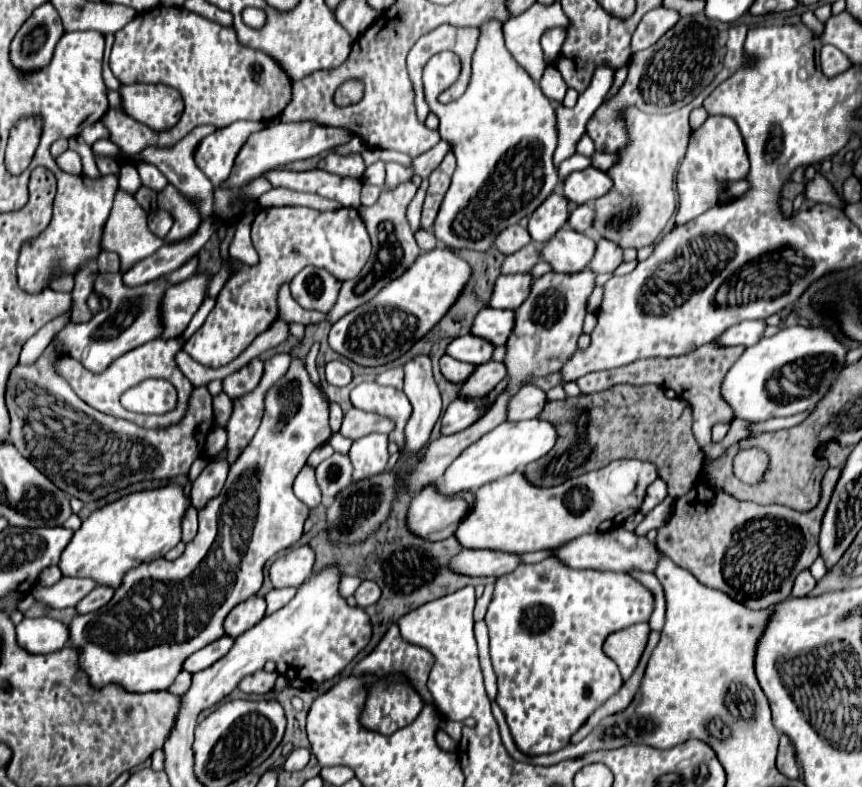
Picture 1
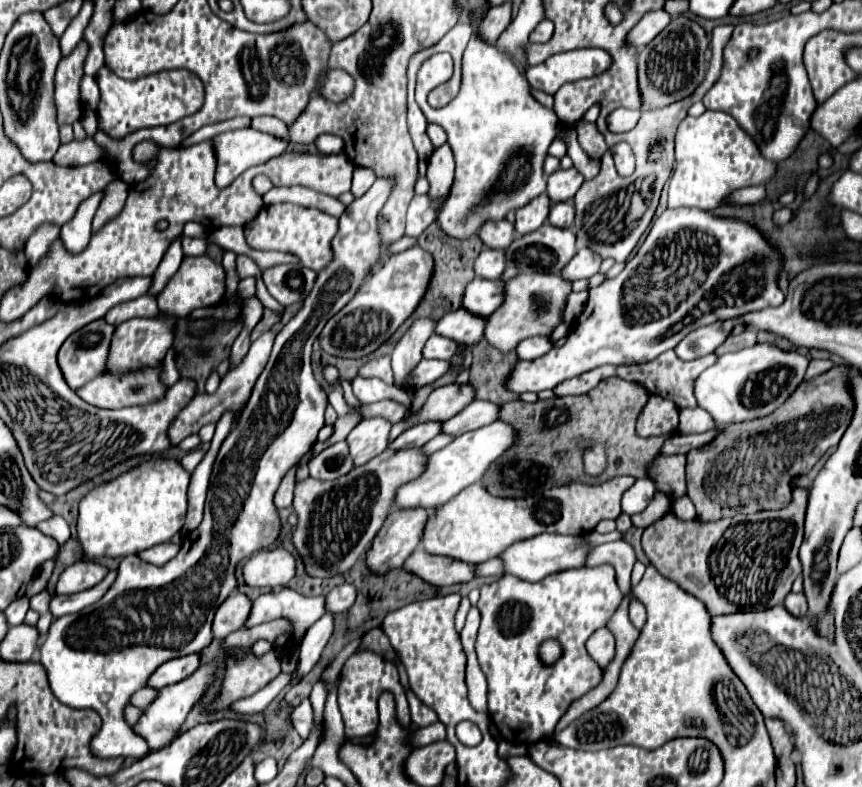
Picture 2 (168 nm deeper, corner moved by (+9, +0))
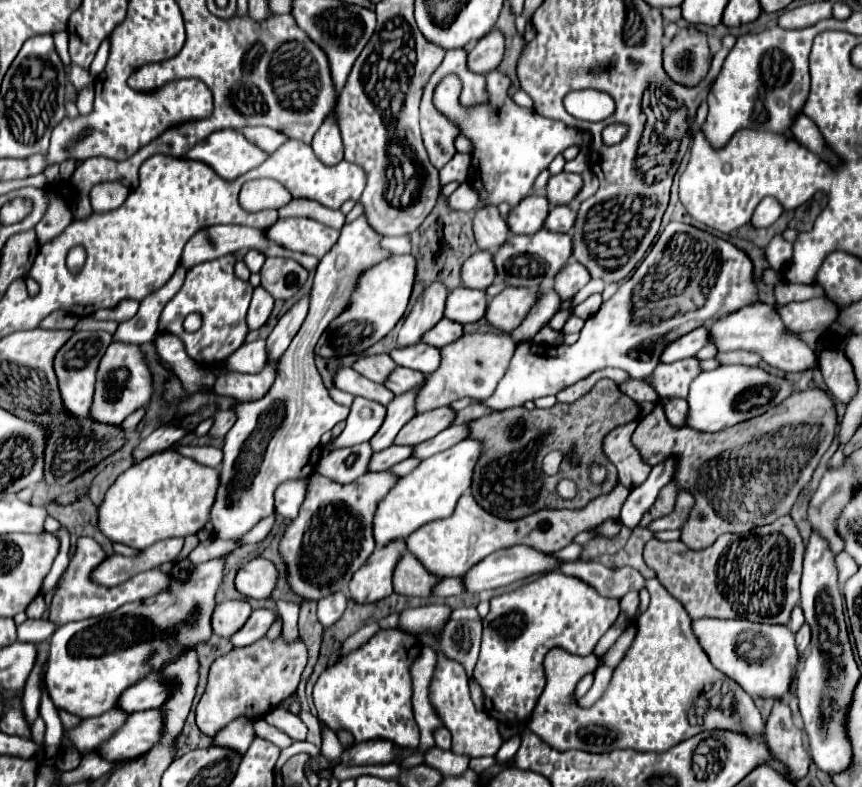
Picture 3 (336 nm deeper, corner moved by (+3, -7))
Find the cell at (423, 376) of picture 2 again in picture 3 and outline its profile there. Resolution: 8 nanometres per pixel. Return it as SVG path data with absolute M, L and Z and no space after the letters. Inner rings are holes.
M396 367L394 373L384 381L384 385L386 385L388 389L392 389L392 393L400 395L400 393L404 393L404 391L408 391L408 389L418 387L424 379L426 379L424 373L418 373L418 371L414 371L414 369Z

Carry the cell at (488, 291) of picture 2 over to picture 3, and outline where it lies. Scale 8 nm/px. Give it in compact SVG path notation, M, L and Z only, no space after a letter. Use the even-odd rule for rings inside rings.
M458 287L454 291L448 293L446 299L446 309L444 309L444 317L456 323L472 323L484 317L486 313L486 293L478 291L478 289L466 289L466 287Z

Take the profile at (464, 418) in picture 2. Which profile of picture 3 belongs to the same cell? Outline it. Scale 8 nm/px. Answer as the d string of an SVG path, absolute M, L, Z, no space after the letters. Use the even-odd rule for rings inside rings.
M454 425L454 427L448 427L444 431L440 431L436 437L420 443L414 447L414 453L412 457L416 459L426 459L426 457L432 457L444 449L448 449L450 445L456 445L460 441L464 441L468 437L468 427L466 425Z

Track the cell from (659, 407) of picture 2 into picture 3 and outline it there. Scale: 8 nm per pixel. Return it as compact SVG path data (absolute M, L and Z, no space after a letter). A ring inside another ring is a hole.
M808 389L802 393L792 393L786 401L782 401L782 405L776 405L762 417L742 421L742 425L734 425L718 433L698 433L688 427L674 427L668 423L662 405L656 403L654 411L646 415L638 423L636 431L632 433L632 443L640 451L642 461L648 465L658 465L674 457L676 471L674 471L672 481L660 489L654 505L644 513L640 527L648 527L652 519L672 513L676 505L676 493L682 489L694 497L694 507L690 509L686 523L680 527L682 531L680 539L686 547L696 549L696 551L710 547L716 541L716 537L722 533L746 533L752 527L768 525L776 521L778 517L788 515L798 493L812 479L812 473L820 457L830 447L834 439L834 429L836 429L836 409L830 397L822 389Z

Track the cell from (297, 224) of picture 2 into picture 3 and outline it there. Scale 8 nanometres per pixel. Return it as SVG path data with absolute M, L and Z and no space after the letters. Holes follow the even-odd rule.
M280 219L268 229L268 237L292 251L308 253L318 259L336 243L340 231L312 219Z

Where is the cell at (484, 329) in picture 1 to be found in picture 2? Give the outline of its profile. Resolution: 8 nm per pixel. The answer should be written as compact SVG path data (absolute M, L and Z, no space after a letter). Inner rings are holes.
M460 308L456 312L448 312L438 324L436 334L446 336L454 342L464 342L464 346L474 346L484 336L486 318L476 318L476 314L468 314L468 310Z

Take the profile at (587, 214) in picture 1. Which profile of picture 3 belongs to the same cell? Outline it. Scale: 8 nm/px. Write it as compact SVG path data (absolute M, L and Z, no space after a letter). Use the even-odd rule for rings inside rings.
M558 205L558 207L550 209L544 229L568 233L574 227L574 221L576 221L576 211L570 205Z

